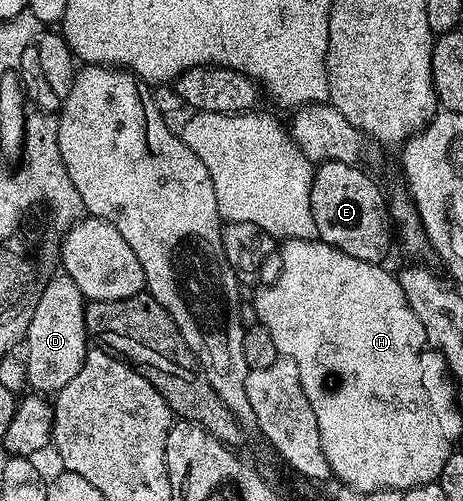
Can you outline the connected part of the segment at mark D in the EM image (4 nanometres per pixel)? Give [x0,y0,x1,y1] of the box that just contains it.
[24,273,88,397]

